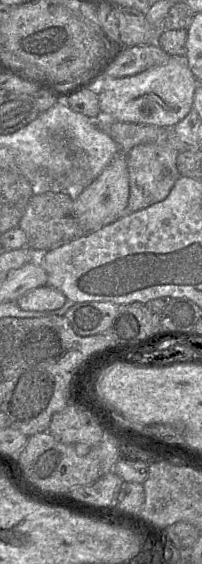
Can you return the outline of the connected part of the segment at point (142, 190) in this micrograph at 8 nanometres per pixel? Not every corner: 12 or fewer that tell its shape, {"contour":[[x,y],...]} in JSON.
{"contour":[[155,143],[126,153],[127,212],[164,200],[181,176],[178,151]]}

